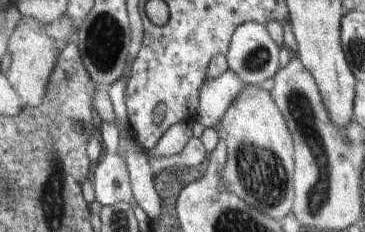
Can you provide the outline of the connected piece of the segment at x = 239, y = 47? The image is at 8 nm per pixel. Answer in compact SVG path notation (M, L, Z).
M259 22L242 25L234 35L228 55L234 69L248 85L262 85L280 71L280 51L268 27Z

